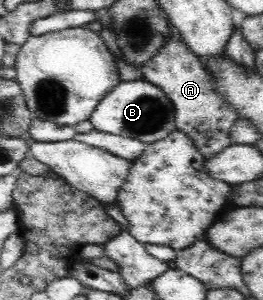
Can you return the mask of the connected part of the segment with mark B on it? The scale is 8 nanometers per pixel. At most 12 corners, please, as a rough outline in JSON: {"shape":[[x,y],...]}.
{"shape":[[149,81],[116,85],[90,117],[94,130],[168,138],[173,104]]}

